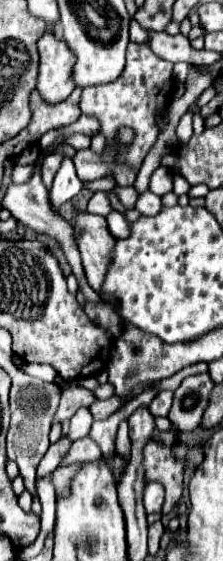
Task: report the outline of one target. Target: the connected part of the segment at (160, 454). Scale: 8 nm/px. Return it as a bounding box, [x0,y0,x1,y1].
[146,441,184,513]

